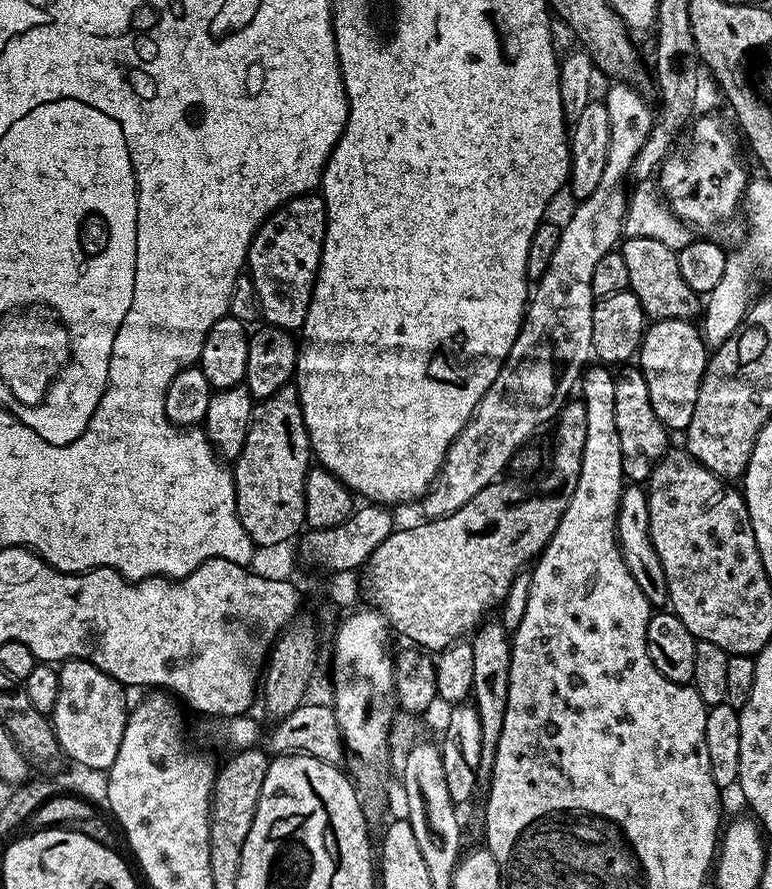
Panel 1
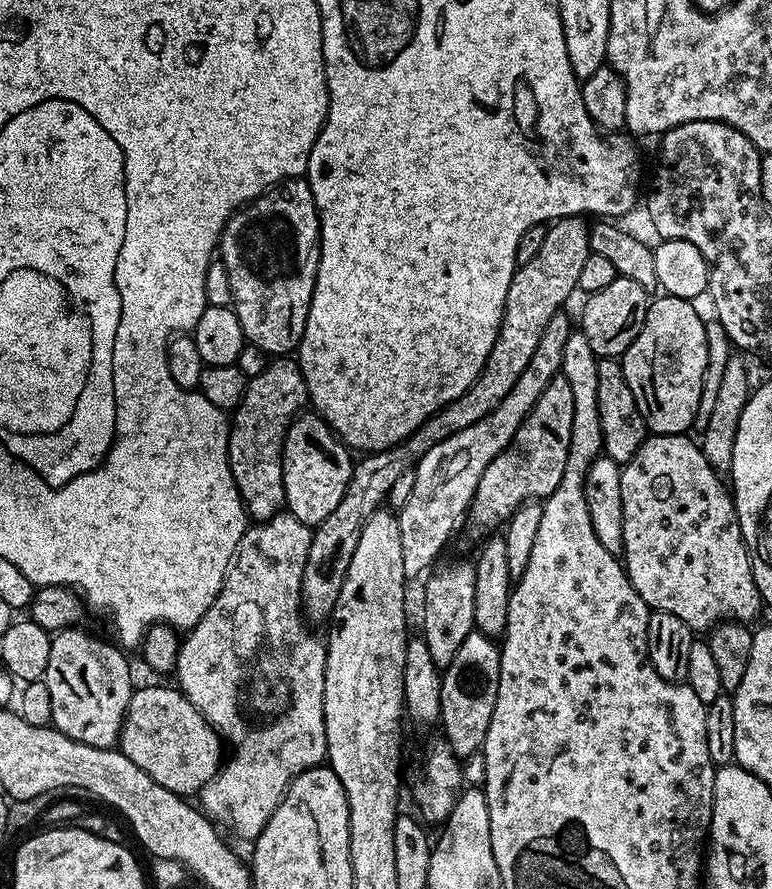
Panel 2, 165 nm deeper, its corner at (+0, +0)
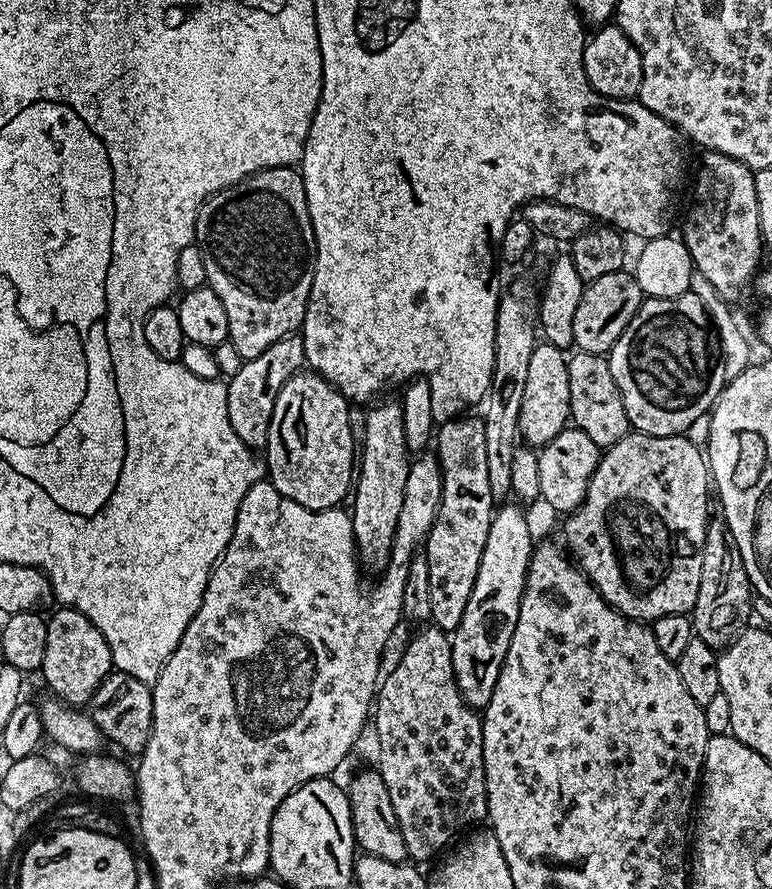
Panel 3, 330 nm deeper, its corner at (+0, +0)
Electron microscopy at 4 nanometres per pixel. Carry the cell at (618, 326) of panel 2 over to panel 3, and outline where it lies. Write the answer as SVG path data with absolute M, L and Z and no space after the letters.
M628 270L605 274L603 278L587 281L582 302L578 302L578 311L574 314L573 345L579 351L599 356L611 352L614 342L622 338L622 330L630 326L630 318L634 318L645 299L644 291L638 286L635 275Z

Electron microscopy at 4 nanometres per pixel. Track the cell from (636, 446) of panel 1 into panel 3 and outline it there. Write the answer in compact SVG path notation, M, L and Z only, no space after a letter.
M579 350L568 356L568 373L570 374L570 420L575 427L594 441L602 450L616 444L630 431L626 406L622 394L610 374L607 355L599 356Z

